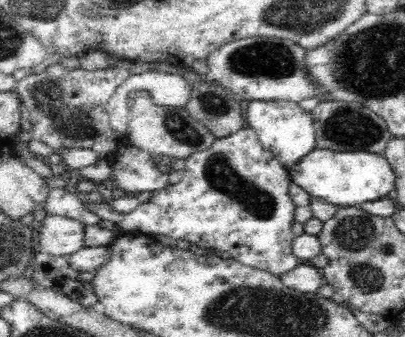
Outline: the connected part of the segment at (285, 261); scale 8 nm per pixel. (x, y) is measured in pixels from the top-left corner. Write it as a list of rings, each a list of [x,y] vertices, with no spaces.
[[[250,128],[239,129],[234,135],[216,139],[207,150],[197,151],[184,161],[183,177],[177,185],[153,192],[149,201],[139,204],[131,213],[115,212],[106,201],[99,204],[84,199],[85,207],[100,219],[113,221],[125,232],[139,231],[148,235],[163,234],[176,240],[183,239],[201,252],[227,251],[233,260],[271,272],[271,275],[282,276],[299,266],[298,258],[292,250],[295,236],[291,226],[295,222],[296,205],[289,198],[291,176],[289,170],[262,147],[255,131]]]

